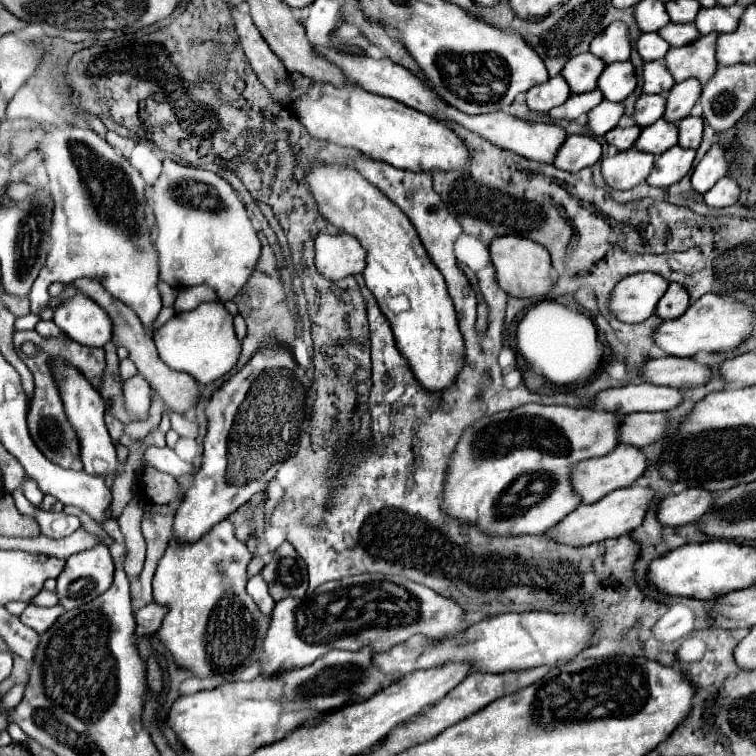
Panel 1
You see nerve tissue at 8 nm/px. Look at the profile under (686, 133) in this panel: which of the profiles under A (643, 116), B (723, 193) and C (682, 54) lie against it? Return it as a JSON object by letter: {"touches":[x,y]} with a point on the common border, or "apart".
{"A":"apart","B":"apart","C":"apart"}

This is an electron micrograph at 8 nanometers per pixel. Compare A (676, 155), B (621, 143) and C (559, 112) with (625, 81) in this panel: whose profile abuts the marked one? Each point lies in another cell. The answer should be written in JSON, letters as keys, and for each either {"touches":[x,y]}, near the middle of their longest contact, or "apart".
{"A":"apart","B":"apart","C":{"touches":[601,91]}}

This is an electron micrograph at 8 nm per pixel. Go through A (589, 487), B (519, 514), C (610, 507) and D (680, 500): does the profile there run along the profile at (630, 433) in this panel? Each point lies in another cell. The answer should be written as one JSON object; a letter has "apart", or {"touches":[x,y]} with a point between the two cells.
{"A":{"touches":[630,444]},"B":{"touches":[619,428]},"C":"apart","D":"apart"}

